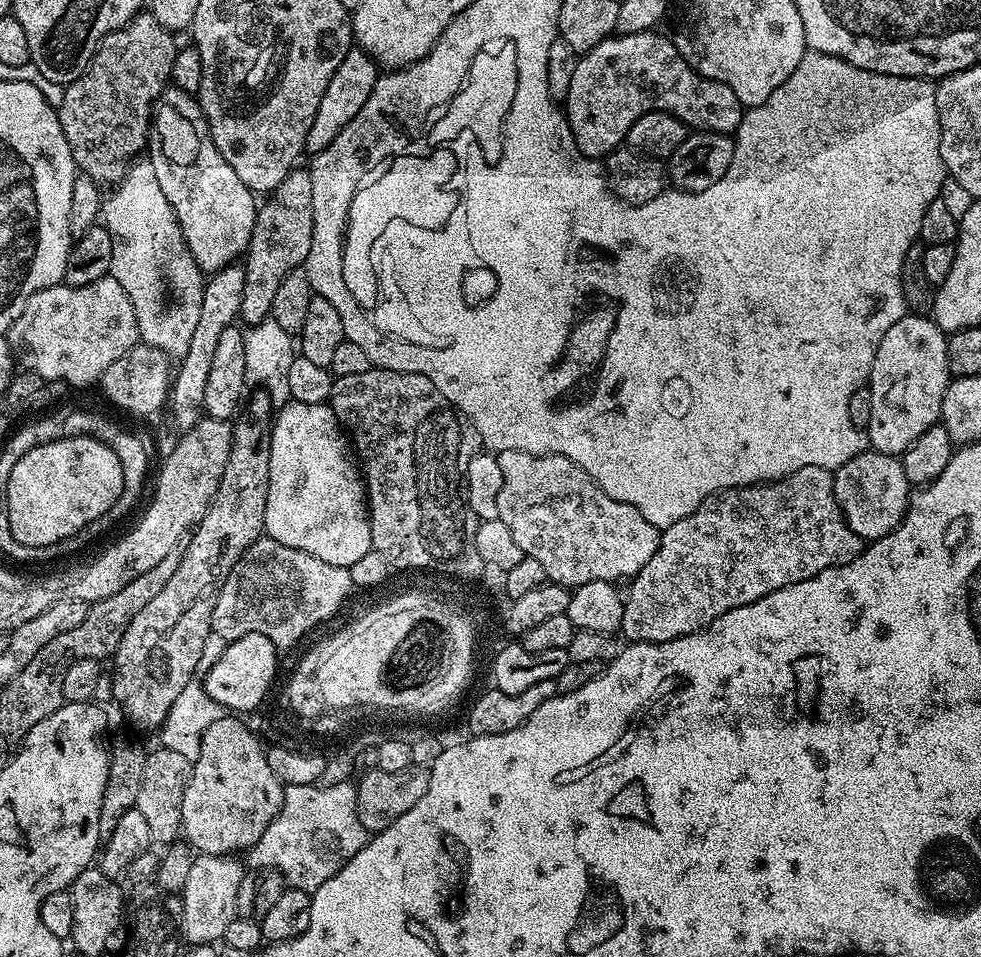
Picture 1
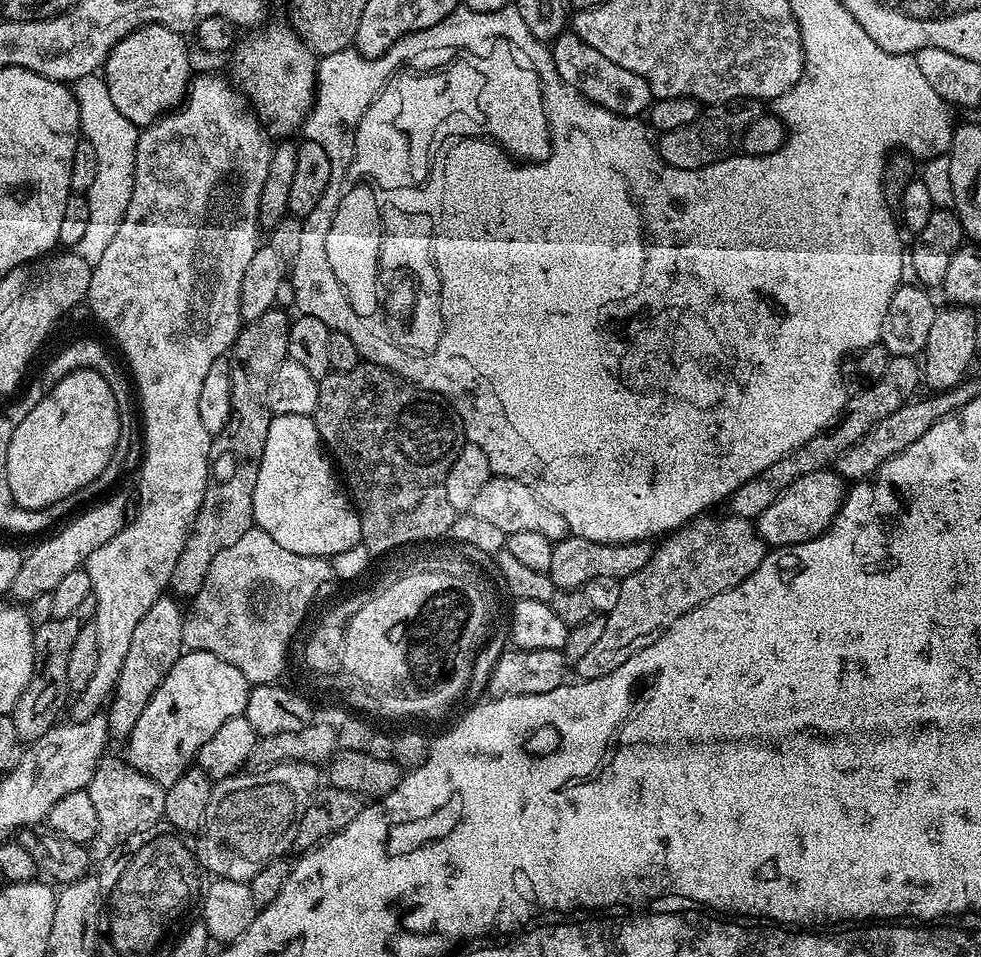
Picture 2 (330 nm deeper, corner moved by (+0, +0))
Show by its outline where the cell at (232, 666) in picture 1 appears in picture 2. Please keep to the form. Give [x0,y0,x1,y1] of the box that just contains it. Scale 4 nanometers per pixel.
[127,651,249,786]

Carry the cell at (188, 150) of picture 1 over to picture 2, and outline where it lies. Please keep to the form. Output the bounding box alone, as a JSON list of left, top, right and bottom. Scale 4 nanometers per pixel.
[102,24,194,126]

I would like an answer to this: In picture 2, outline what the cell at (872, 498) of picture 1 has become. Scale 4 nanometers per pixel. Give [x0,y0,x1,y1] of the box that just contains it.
[754,470,846,549]

